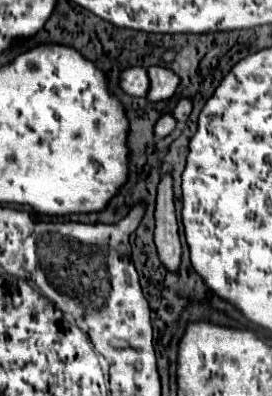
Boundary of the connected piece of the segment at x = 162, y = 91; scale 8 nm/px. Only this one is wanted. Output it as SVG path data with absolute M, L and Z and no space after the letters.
M150 66L148 68L148 78L150 78L150 90L146 94L146 98L150 102L160 102L160 100L168 100L176 86L178 86L178 76L166 68L160 66Z

